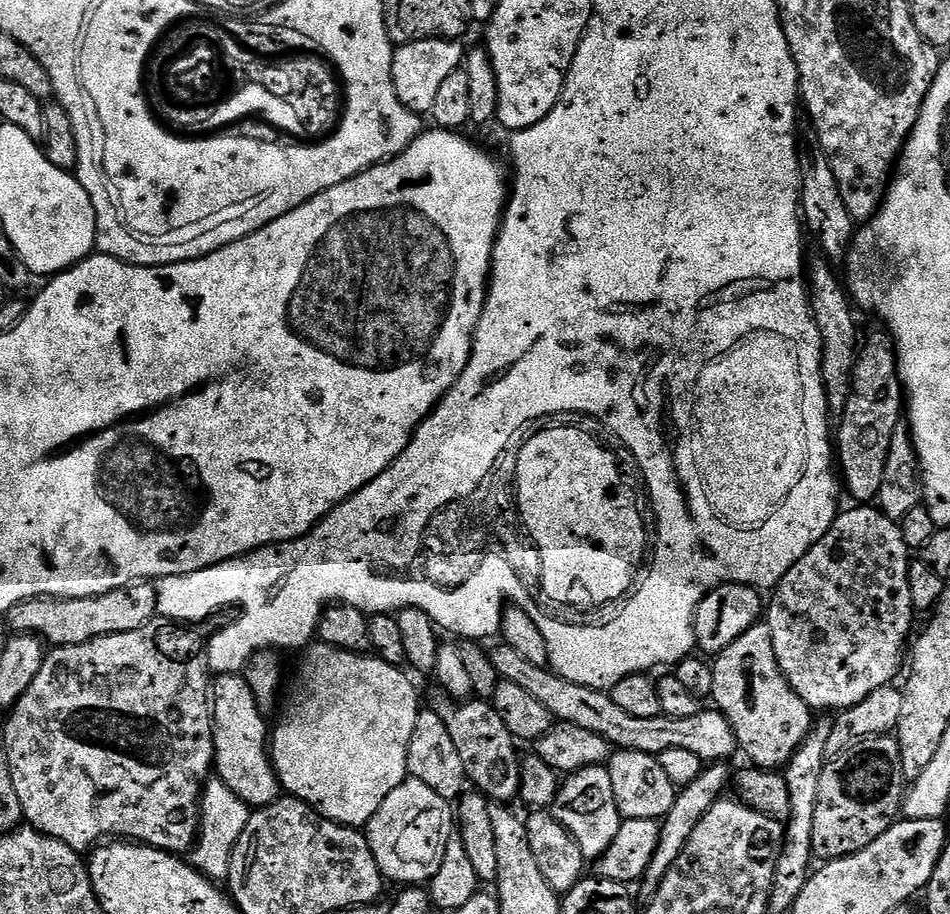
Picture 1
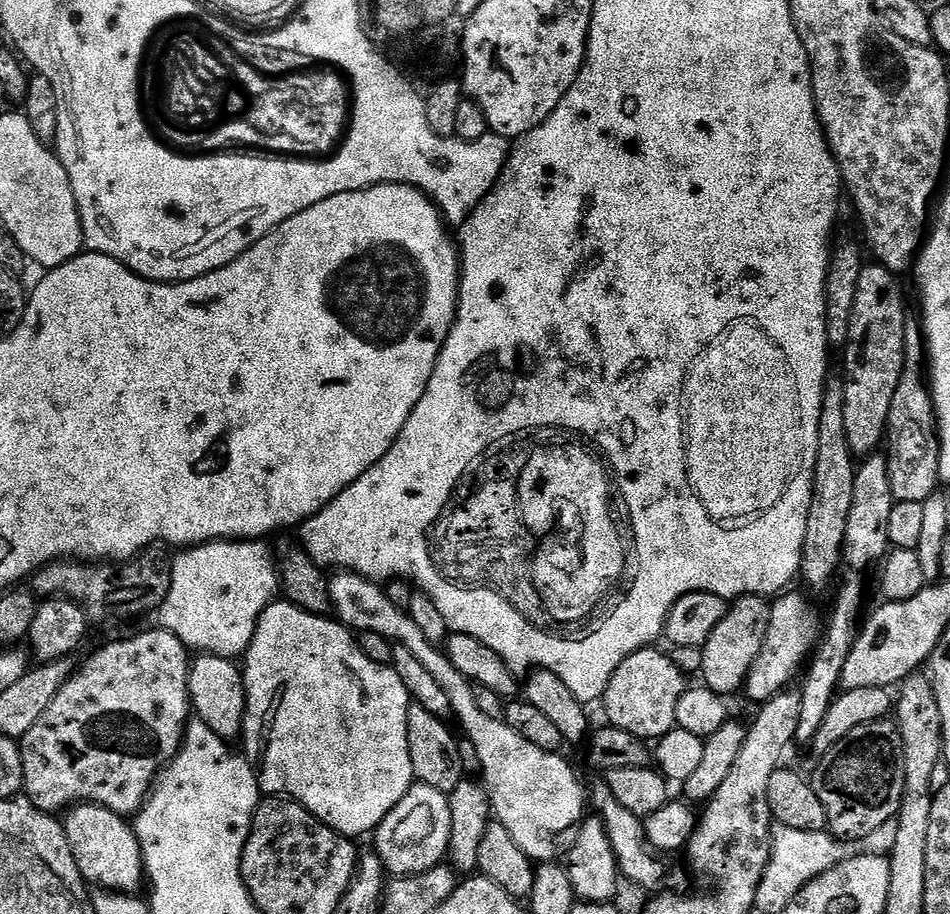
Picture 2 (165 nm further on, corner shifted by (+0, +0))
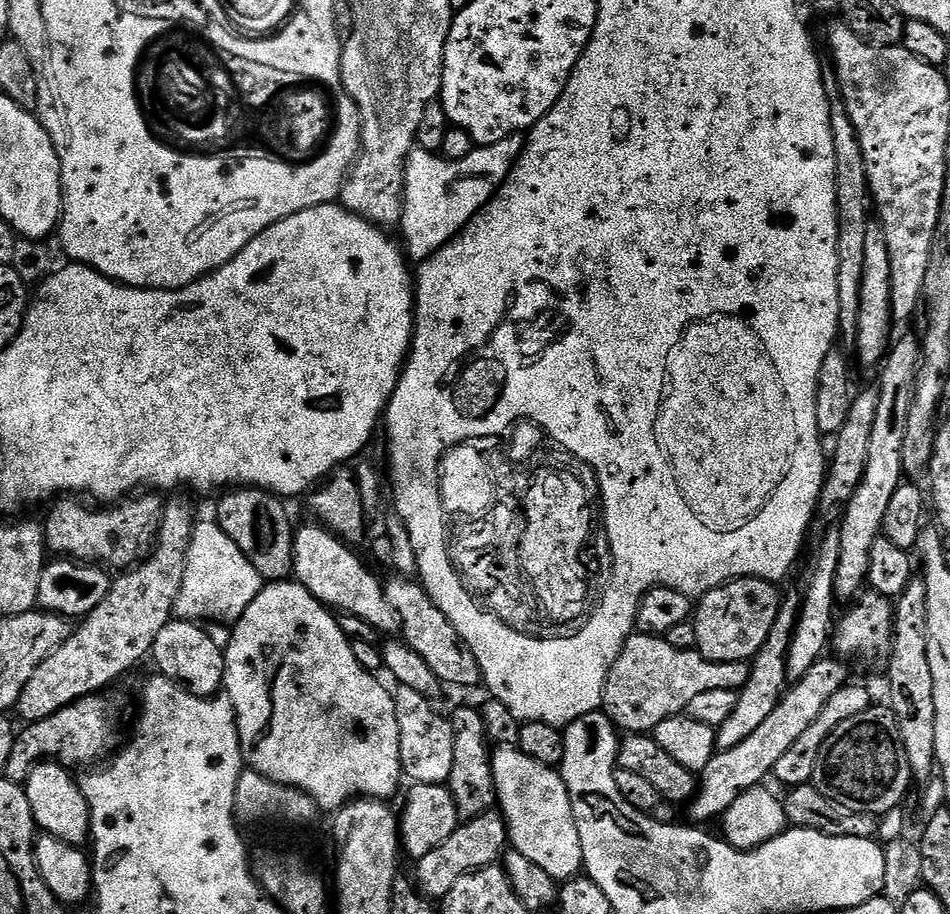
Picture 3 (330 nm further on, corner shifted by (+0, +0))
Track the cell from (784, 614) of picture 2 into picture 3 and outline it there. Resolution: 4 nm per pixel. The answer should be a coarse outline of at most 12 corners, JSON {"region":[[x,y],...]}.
{"region":[[634,634],[604,684],[617,729],[648,734],[698,694],[743,688],[717,669],[663,636]]}

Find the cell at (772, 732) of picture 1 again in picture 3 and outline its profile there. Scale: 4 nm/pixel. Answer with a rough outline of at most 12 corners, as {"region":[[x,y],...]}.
{"region":[[744,576],[699,597],[695,651],[751,661],[780,613],[771,580]]}

